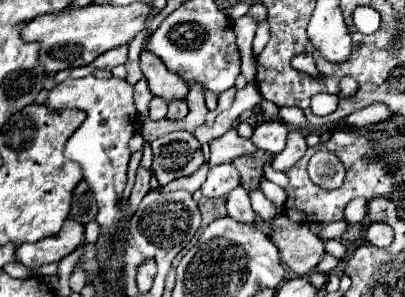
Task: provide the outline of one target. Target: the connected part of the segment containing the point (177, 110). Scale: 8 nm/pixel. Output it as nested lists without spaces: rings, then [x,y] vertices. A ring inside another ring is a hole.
[[[172,101],[168,105],[168,115],[166,119],[184,119],[188,115],[188,105],[186,101]]]

